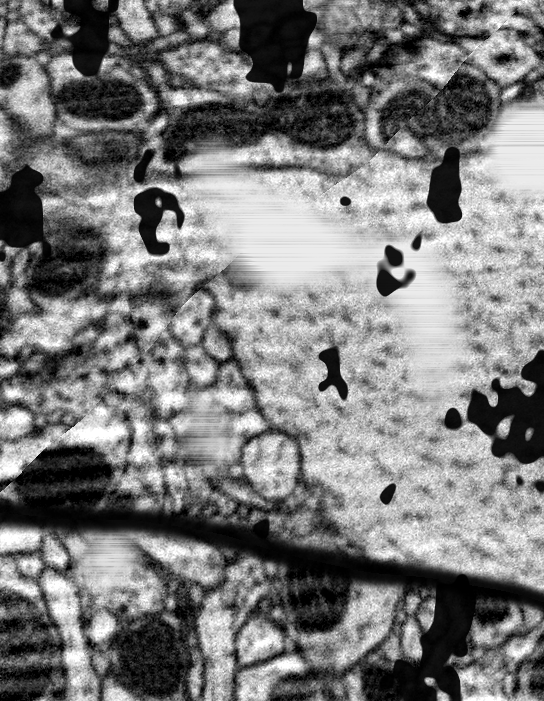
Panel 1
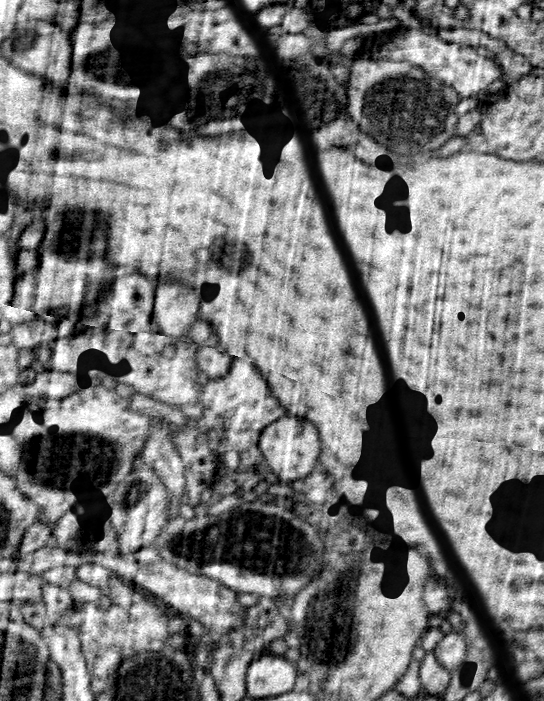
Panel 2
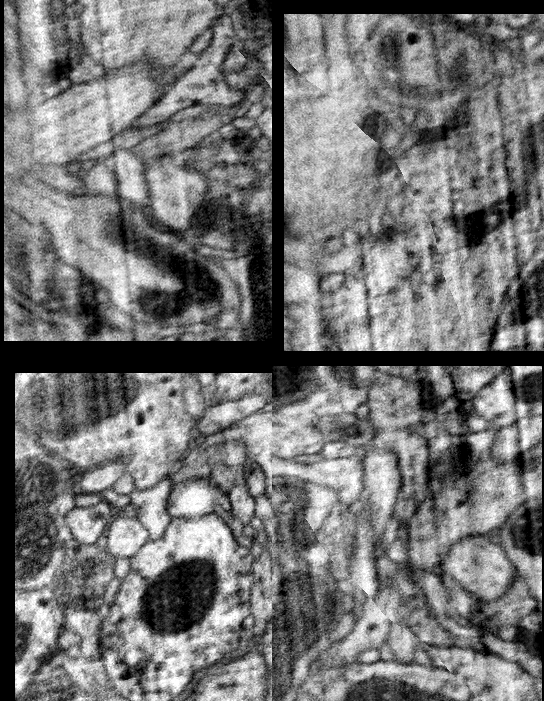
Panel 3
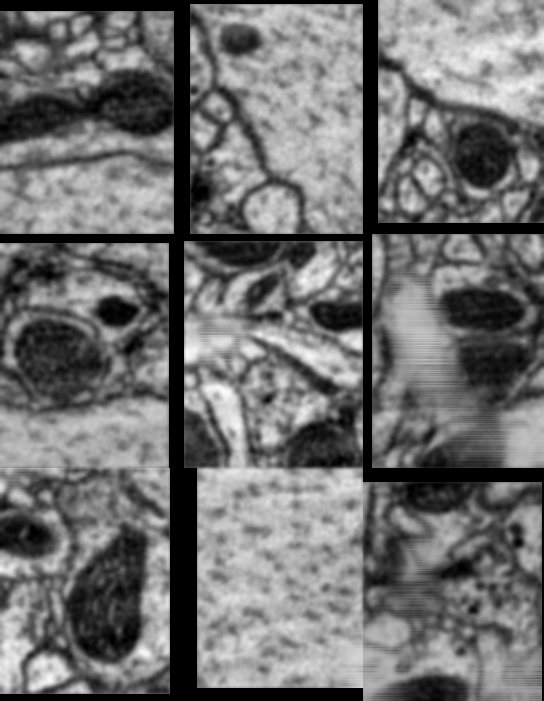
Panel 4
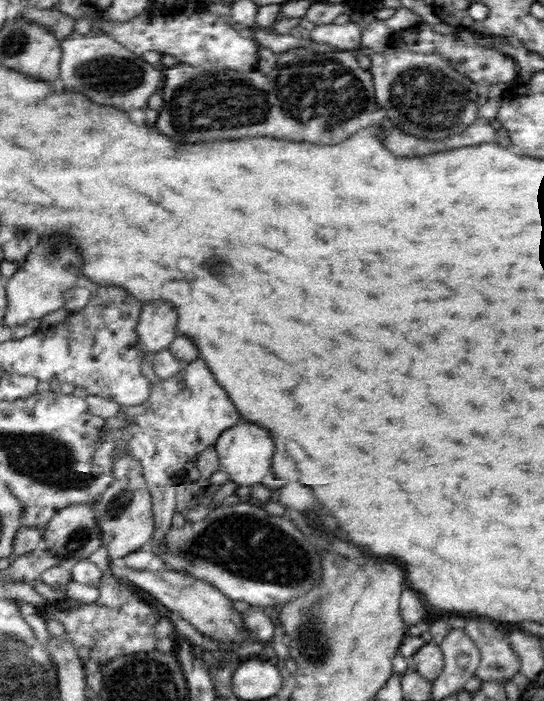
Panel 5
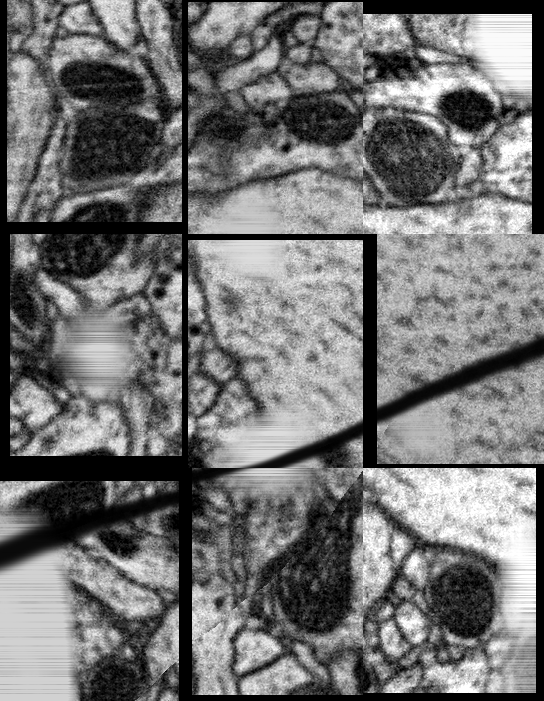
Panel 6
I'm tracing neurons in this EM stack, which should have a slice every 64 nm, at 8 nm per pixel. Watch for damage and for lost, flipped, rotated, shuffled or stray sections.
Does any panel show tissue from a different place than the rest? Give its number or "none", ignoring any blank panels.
3

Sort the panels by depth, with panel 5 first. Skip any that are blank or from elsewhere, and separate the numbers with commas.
5, 2, 1, 4, 6

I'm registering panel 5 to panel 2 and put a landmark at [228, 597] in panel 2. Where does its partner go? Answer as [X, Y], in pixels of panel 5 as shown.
[215, 600]

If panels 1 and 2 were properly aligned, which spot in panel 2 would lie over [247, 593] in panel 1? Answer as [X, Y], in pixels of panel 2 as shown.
[257, 632]

